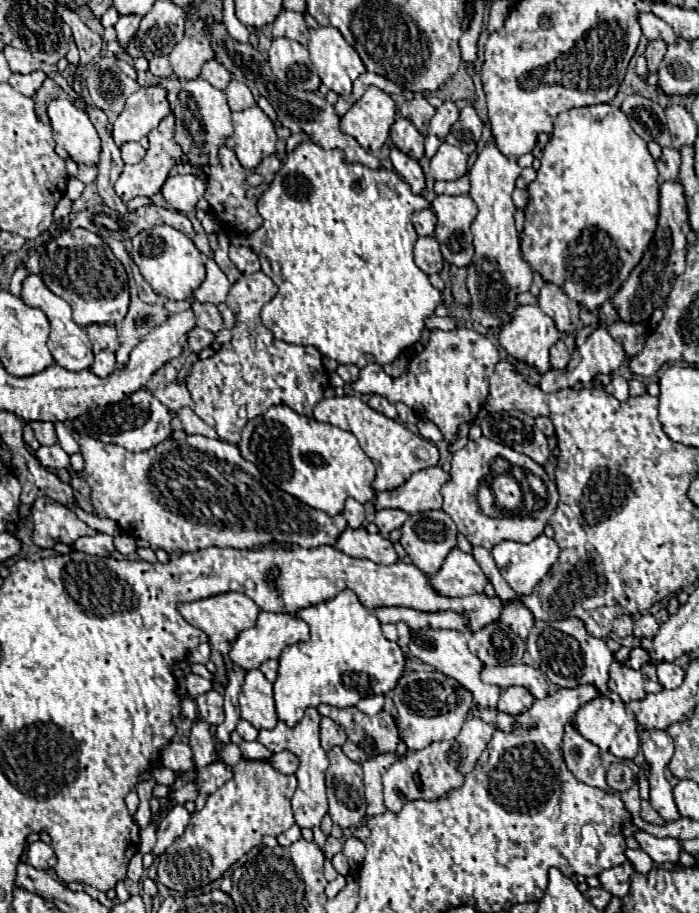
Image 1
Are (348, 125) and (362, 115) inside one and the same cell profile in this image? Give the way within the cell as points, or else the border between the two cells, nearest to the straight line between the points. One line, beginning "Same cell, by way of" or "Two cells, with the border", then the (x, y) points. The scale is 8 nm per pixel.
Same cell, by way of (347, 121)

